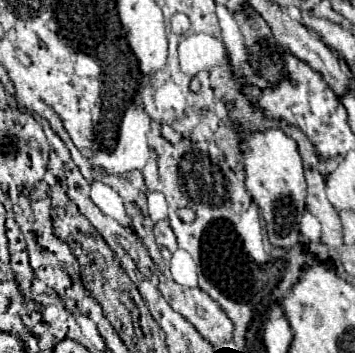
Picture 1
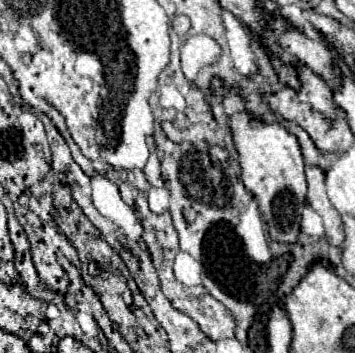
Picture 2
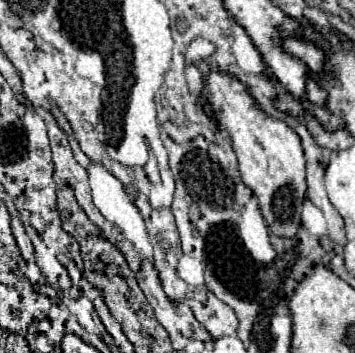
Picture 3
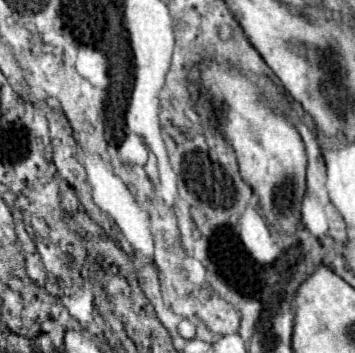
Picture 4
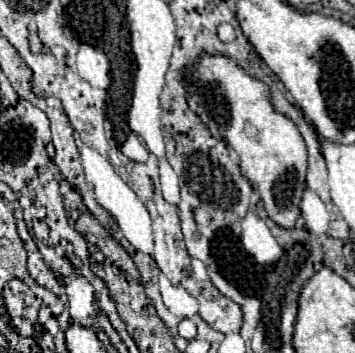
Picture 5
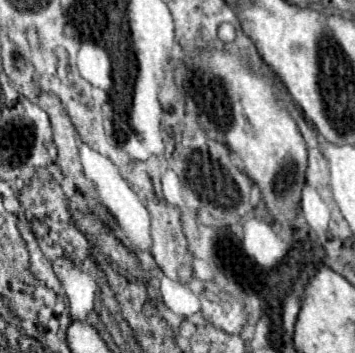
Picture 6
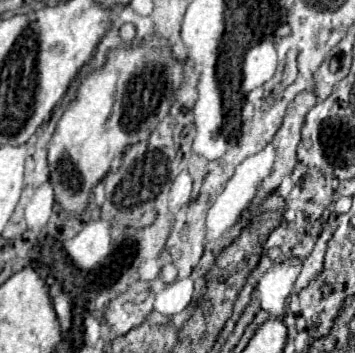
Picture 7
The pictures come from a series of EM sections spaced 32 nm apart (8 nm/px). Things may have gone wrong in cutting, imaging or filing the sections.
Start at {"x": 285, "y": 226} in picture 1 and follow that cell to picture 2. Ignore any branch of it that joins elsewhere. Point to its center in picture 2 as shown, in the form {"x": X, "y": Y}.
{"x": 273, "y": 170}

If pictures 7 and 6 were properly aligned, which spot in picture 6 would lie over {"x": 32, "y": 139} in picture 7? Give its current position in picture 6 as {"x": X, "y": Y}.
{"x": 322, "y": 139}

